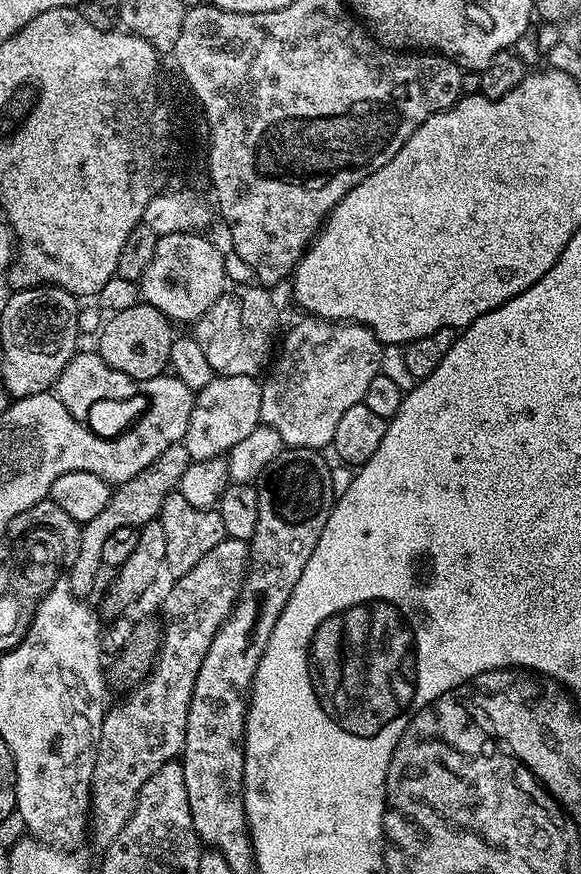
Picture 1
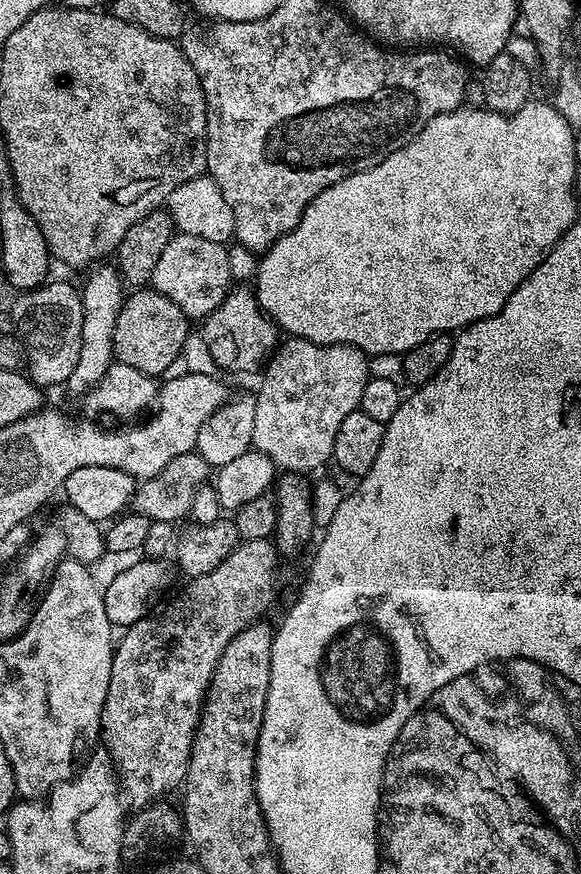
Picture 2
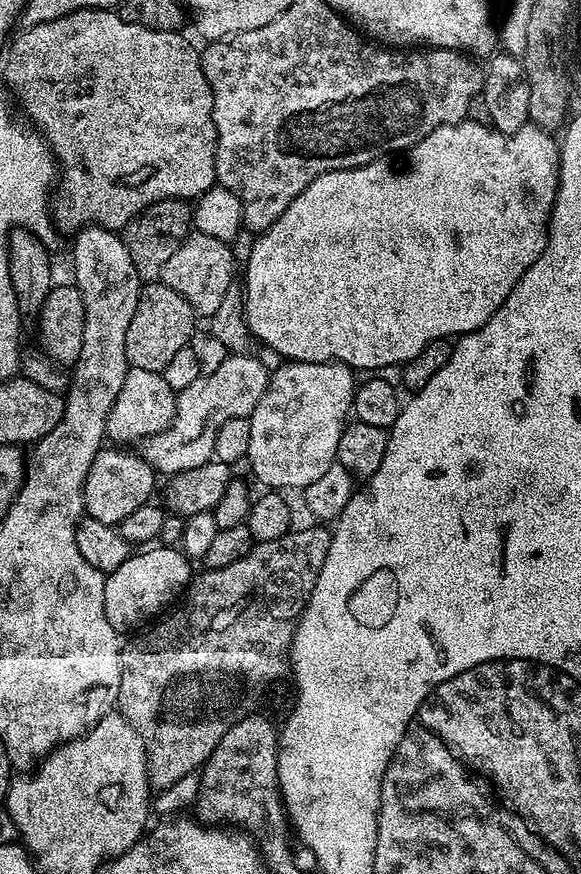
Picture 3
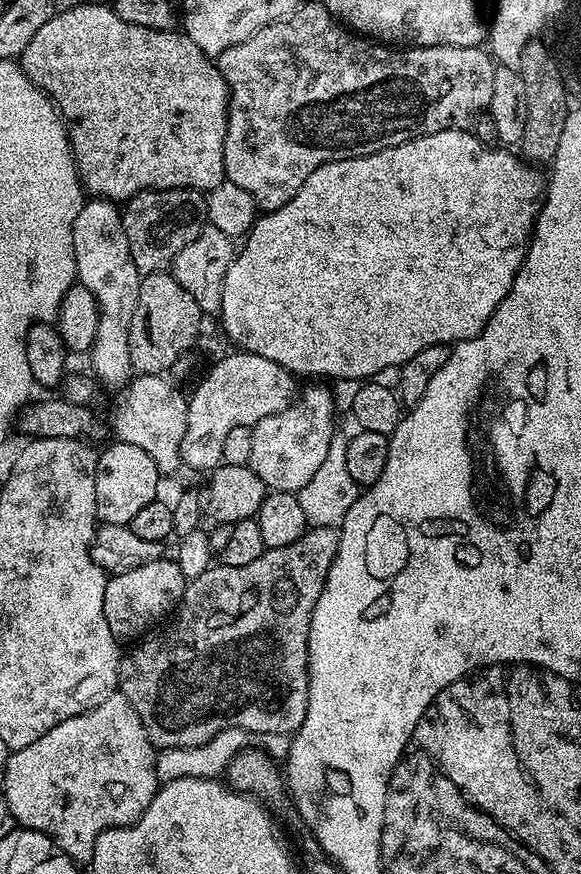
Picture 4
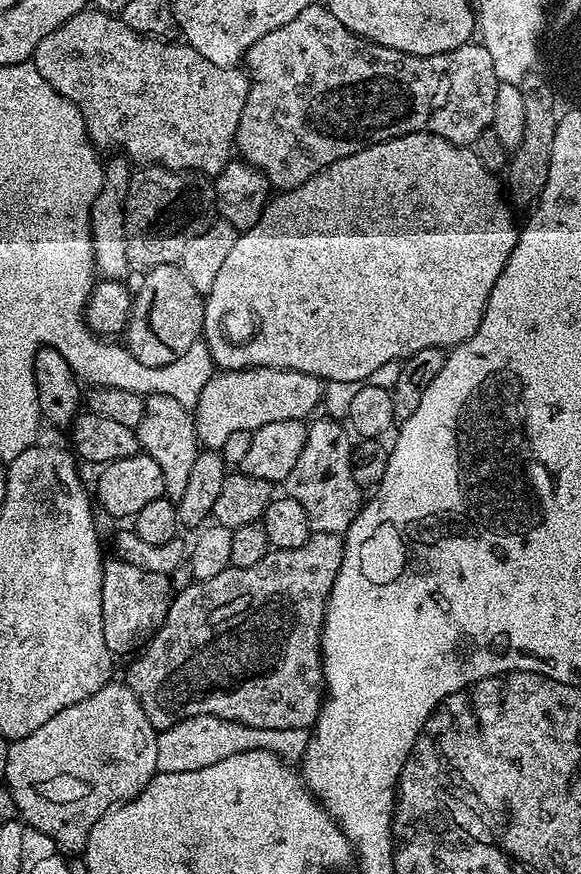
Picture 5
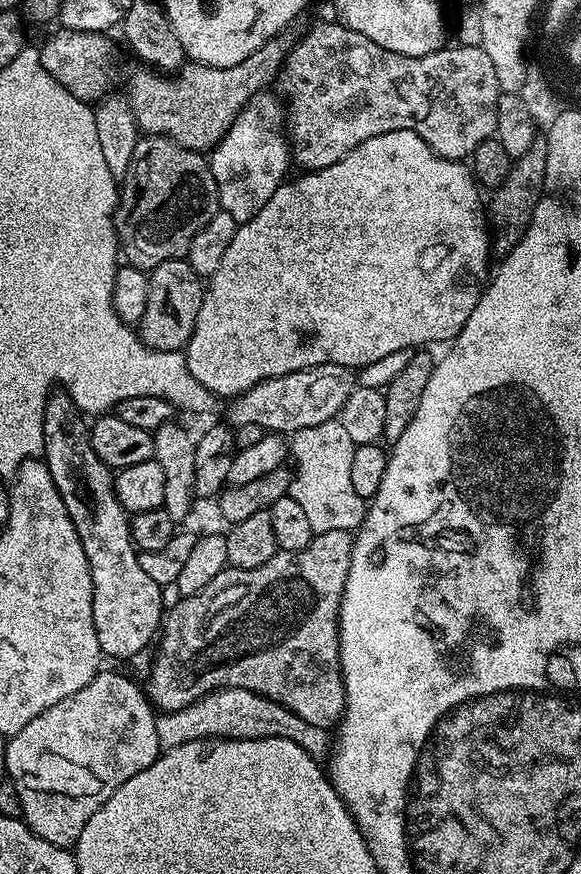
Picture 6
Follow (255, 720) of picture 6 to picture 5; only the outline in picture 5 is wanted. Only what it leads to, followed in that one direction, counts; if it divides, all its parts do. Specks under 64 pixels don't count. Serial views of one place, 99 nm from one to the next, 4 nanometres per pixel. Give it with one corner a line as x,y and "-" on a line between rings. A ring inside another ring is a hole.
190,716
186,720
179,720
174,726
157,731
156,770
170,774
193,772
206,766
214,766
214,762
222,762
222,758
230,758
234,754
242,754
248,750
266,750
276,756
283,756
289,762
300,762
303,761
308,749
309,735
307,728
268,730
239,724
234,720
223,720
217,716

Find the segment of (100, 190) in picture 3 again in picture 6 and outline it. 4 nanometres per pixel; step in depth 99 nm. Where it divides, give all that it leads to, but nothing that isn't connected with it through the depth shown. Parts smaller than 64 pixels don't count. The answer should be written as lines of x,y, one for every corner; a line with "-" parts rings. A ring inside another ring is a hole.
289,26
277,34
272,40
267,40
250,58
238,62
233,68
215,68
205,64
185,63
184,67
175,74
161,74
147,66
140,66
136,73
128,80
126,95
128,103
132,106
132,112
136,115
136,126
141,133
154,136
168,136
174,142
178,142
184,148
195,152
207,153
216,147
230,126
238,118
238,114
259,92
269,87
272,79
281,75
284,61
288,59
298,39
295,27
-
56,30
40,48
40,57
46,70
79,100
96,102
109,91
112,71
116,68
116,48
111,35
102,32
79,32
78,30

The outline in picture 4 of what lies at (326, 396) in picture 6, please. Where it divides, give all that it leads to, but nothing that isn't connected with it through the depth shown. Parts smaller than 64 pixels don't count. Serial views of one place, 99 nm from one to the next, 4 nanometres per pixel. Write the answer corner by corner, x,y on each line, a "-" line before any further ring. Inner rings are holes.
232,350
213,363
204,381
188,396
186,438
182,438
180,459
192,468
211,470
222,463
222,446
226,434
238,426
251,428
262,418
286,410
298,395
297,377
278,367
270,358
243,350

